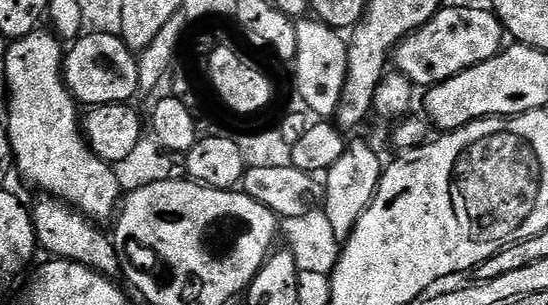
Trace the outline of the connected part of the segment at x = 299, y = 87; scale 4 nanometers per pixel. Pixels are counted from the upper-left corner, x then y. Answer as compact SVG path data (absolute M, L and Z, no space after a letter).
M303 17L295 24L297 53L295 66L295 91L312 116L327 121L332 118L339 104L343 78L347 76L347 39L336 28L327 27L314 17Z

